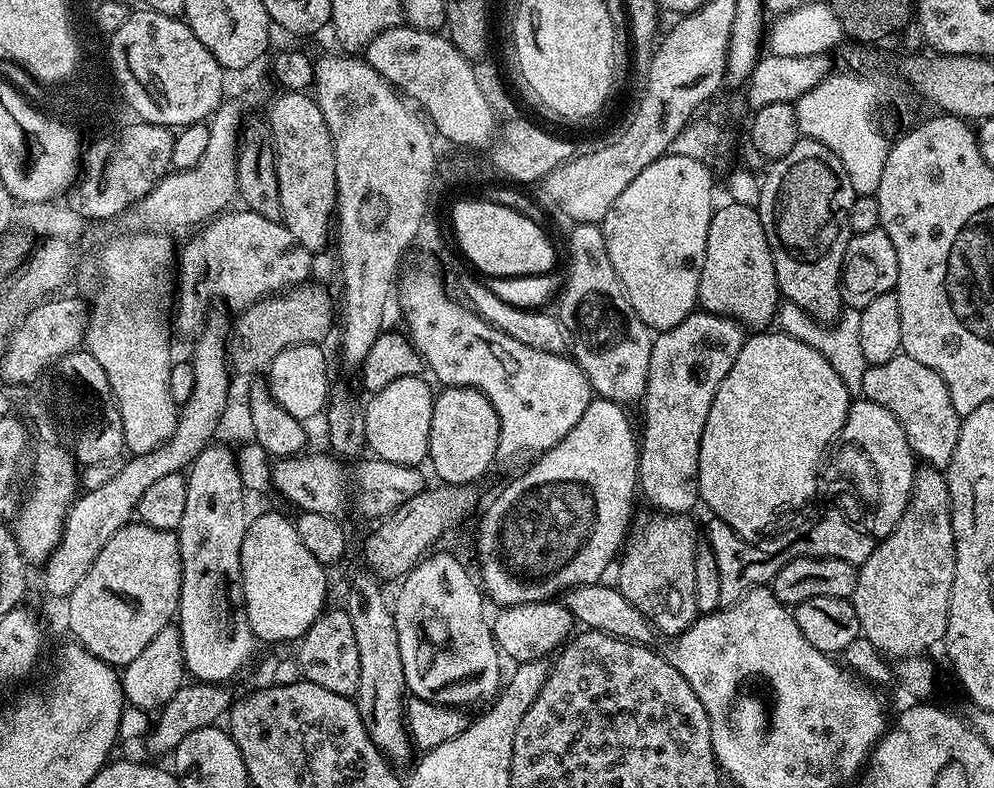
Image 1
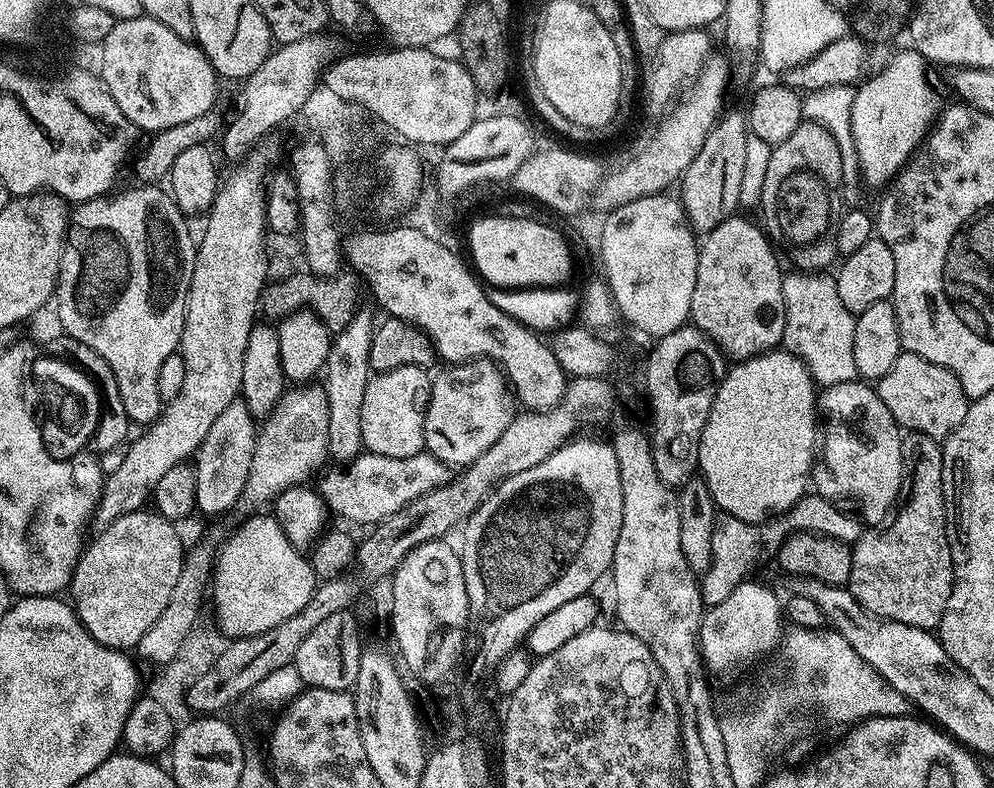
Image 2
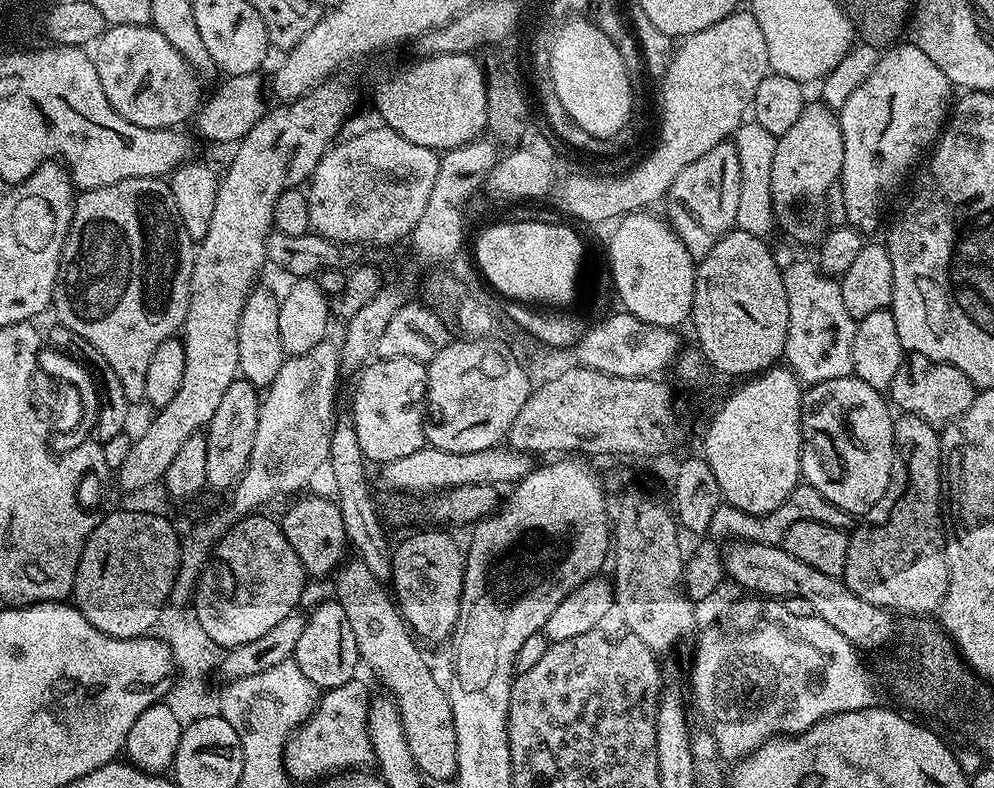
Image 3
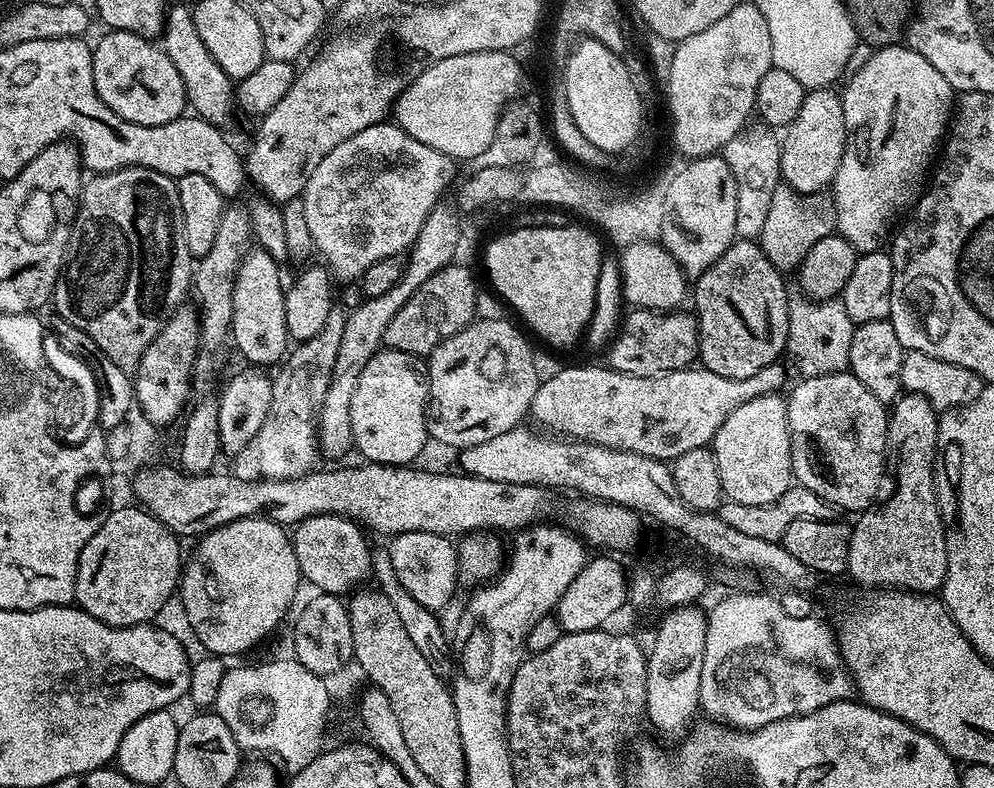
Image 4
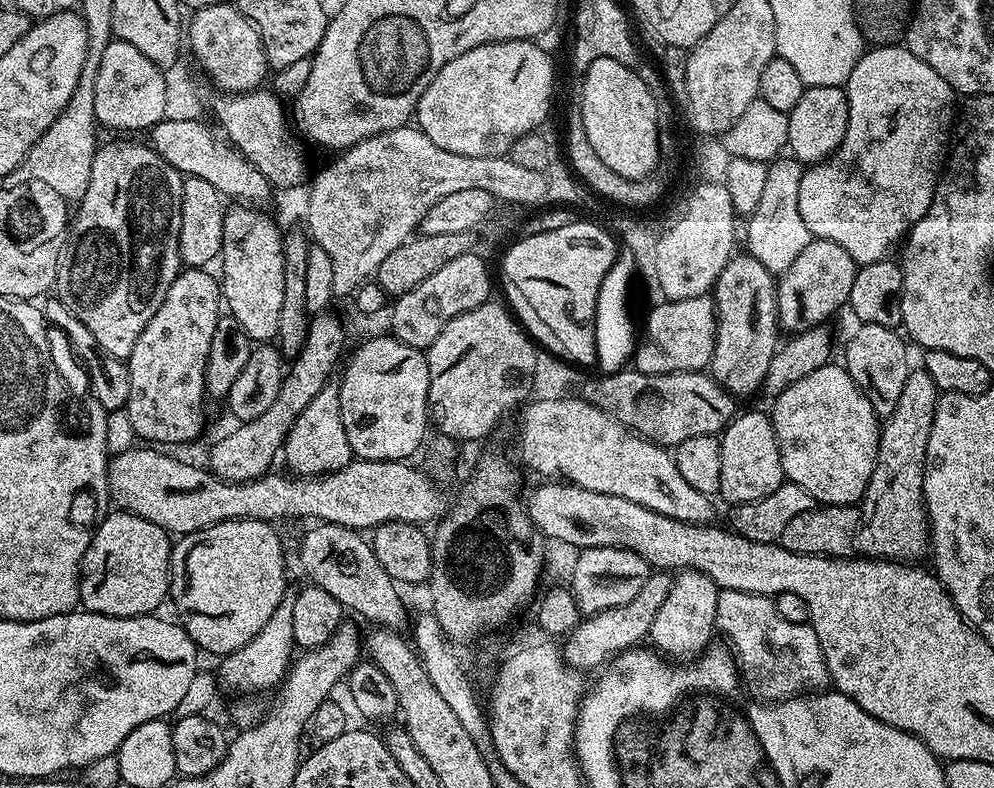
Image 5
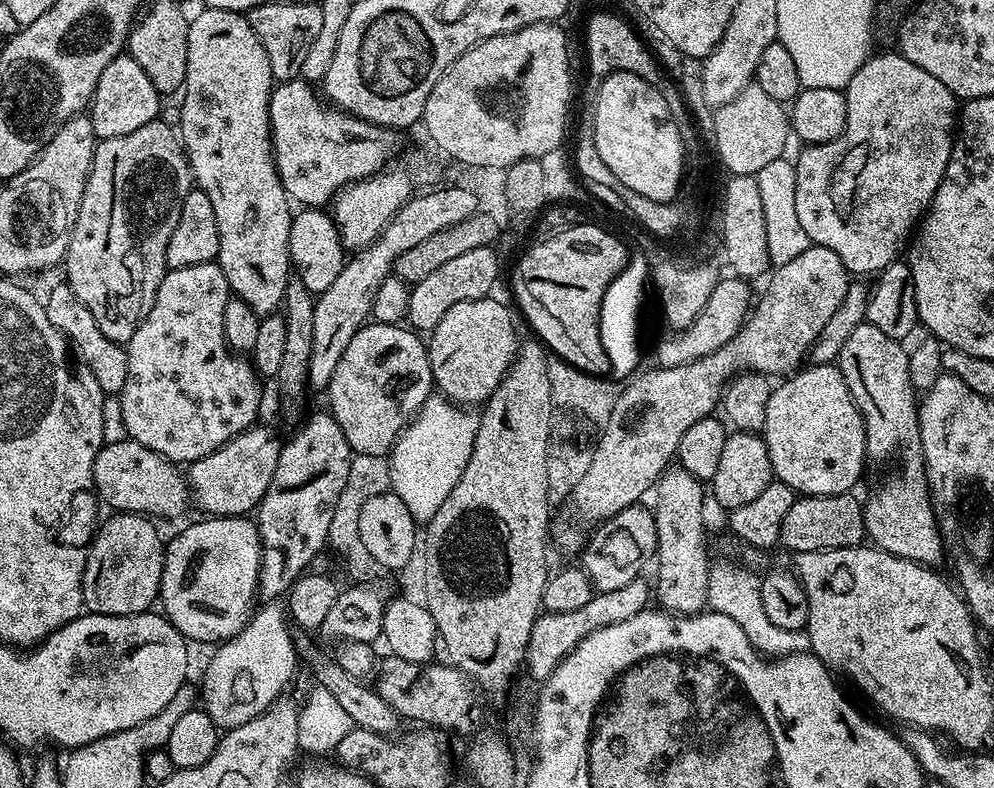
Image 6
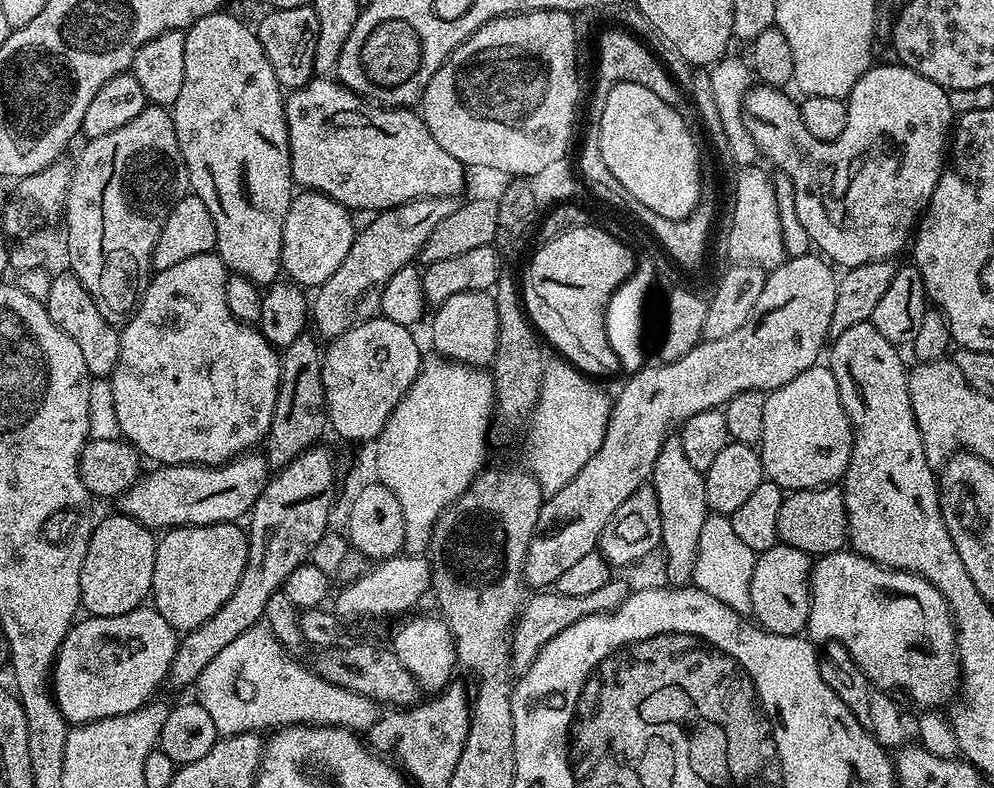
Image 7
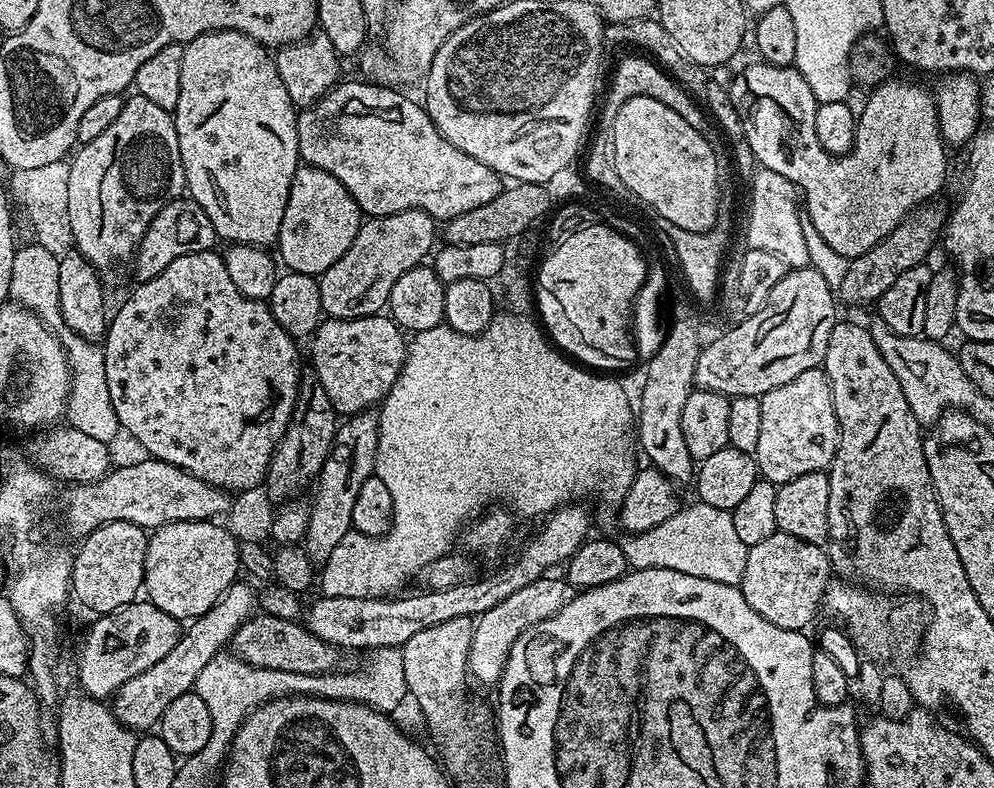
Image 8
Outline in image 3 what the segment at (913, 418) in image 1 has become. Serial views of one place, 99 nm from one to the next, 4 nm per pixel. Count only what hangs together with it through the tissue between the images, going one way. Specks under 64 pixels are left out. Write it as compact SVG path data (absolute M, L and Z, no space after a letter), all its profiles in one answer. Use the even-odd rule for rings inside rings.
M917 352L905 355L902 366L898 366L898 371L894 374L894 382L890 382L886 390L891 403L897 409L900 407L901 413L920 416L933 426L950 424L962 414L966 414L966 410L970 410L974 402L977 391L976 385L970 382L970 378L966 378L966 374L962 374L962 370L958 370L958 366L931 360L926 358L926 354Z

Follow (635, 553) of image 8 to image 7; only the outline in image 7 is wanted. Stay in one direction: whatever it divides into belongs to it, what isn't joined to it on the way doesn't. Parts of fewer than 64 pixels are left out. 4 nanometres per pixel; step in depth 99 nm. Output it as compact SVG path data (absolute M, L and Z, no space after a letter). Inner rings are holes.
M719 514L709 515L702 526L700 535L700 550L696 553L696 569L692 571L695 587L701 588L706 594L718 598L726 606L741 614L751 613L750 578L754 574L757 553L750 550L734 534L731 519Z

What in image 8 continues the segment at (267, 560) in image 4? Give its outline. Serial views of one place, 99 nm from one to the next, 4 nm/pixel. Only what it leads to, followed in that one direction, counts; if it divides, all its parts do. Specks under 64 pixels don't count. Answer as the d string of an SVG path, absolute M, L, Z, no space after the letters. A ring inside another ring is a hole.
M179 520L163 524L148 537L144 587L147 603L158 606L175 620L191 622L198 616L205 616L215 606L231 584L237 583L236 572L241 571L238 541L223 523L212 520Z

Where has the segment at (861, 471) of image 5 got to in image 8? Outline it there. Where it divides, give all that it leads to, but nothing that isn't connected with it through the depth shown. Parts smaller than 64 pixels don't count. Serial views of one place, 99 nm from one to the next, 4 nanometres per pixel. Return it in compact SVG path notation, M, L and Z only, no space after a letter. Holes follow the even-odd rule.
M823 367L798 374L794 382L778 386L760 397L762 427L754 453L756 471L777 486L802 474L823 472L836 456L840 431L834 414L830 382Z

